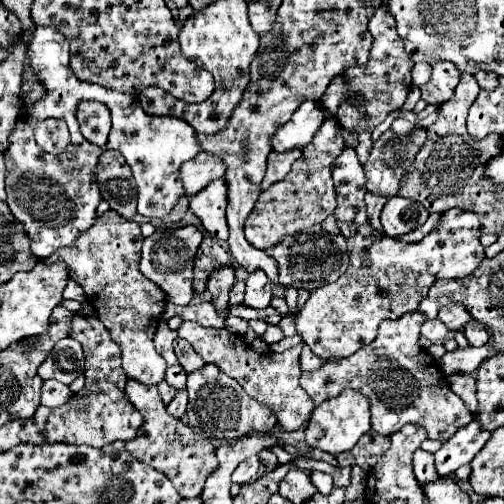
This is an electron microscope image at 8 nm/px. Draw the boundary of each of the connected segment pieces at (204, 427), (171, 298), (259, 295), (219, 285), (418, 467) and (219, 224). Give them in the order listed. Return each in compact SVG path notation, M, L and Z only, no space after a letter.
M203 365L201 369L189 373L187 391L189 391L189 405L187 405L189 425L201 429L207 437L233 441L245 435L271 431L277 425L277 419L271 413L271 409L251 399L243 391L243 387L235 379L225 375L217 365Z
M187 225L177 229L159 229L143 241L143 257L141 257L139 269L147 279L157 283L167 293L169 303L189 305L189 301L193 299L193 287L191 287L193 257L197 253L201 239L203 239L203 233L197 227Z
M261 269L249 273L245 287L245 305L251 305L255 309L265 309L269 301L271 301L271 283L267 281L267 275Z
M215 269L215 273L211 273L211 277L207 279L207 289L213 295L213 305L215 309L219 309L221 315L227 315L229 289L235 283L233 279L235 279L233 269Z
M417 449L413 453L413 471L415 471L415 477L421 485L425 485L427 481L439 479L439 475L435 471L435 463L433 463L433 453L427 453L423 449Z
M223 177L211 181L209 187L205 187L191 199L191 211L201 219L203 229L219 243L225 243L229 233L225 221L225 199L227 199L227 187Z

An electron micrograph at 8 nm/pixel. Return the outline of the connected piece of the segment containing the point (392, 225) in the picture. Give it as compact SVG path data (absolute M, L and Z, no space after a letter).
M389 197L381 211L381 225L389 237L399 237L421 227L429 213L421 203L403 197Z

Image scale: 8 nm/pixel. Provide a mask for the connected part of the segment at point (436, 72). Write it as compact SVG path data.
M439 61L433 65L433 75L427 85L421 87L421 97L427 103L441 105L453 97L453 91L459 83L459 71L449 61Z

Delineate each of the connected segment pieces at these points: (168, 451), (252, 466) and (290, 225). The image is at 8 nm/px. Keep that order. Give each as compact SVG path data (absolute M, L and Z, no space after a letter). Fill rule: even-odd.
M127 381L125 393L129 401L139 409L143 415L143 425L133 441L127 441L127 451L145 465L151 465L153 469L159 469L163 475L171 479L175 489L181 497L197 497L203 491L207 475L217 467L215 447L209 439L195 433L187 423L167 413L167 405L161 401L157 387L143 385L139 381Z
M251 455L249 459L241 461L241 463L237 465L237 469L233 471L233 483L239 483L239 485L251 483L251 481L255 479L257 471L259 471L259 465L261 465L261 461L259 461L257 455Z
M335 117L325 119L325 123L315 133L313 141L307 147L303 147L301 157L293 163L293 169L287 173L287 177L283 181L277 181L275 185L271 185L271 189L259 195L253 211L245 221L245 237L253 247L257 249L273 247L285 235L323 223L333 213L337 203L331 179L331 163L343 151L343 147L345 143L337 135Z

